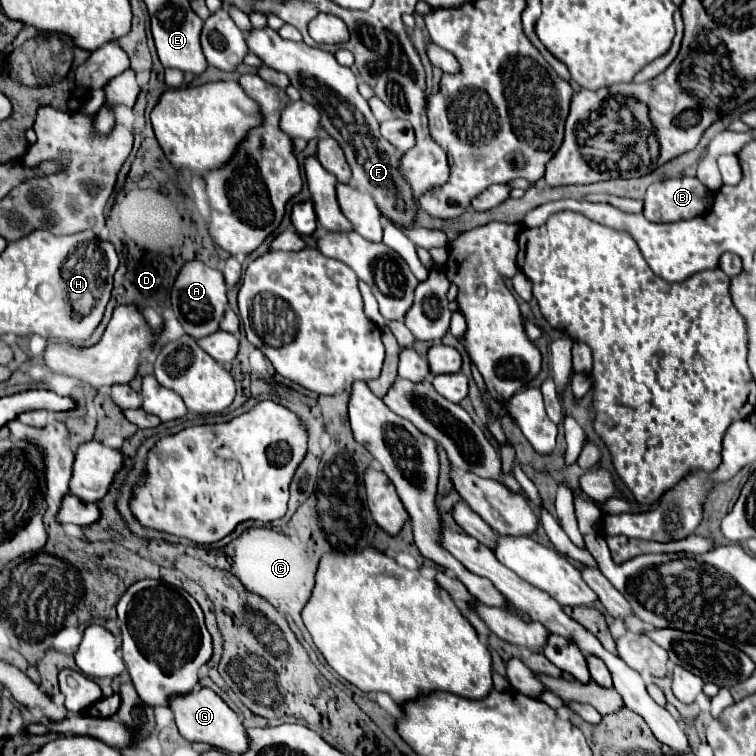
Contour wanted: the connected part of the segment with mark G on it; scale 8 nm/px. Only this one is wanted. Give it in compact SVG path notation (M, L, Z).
M201 687L199 691L191 691L185 695L173 695L173 697L169 697L167 705L175 715L175 725L177 725L179 733L187 741L207 743L221 751L233 751L233 753L243 753L243 749L247 749L245 727L241 725L237 713L233 709L229 709L229 705L213 689Z

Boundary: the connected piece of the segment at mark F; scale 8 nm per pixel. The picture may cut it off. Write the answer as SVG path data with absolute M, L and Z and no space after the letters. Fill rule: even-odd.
M253 29L247 35L247 47L255 53L265 65L283 71L289 75L291 85L301 91L303 101L317 105L321 113L323 129L341 145L345 157L353 171L353 183L357 189L367 191L383 217L387 217L397 227L409 227L417 221L419 203L413 195L409 181L401 171L401 153L379 133L379 121L373 117L369 103L357 91L357 77L349 67L337 63L335 55L323 49L315 49L301 43L285 41L277 31ZM293 67L303 67L293 73Z

